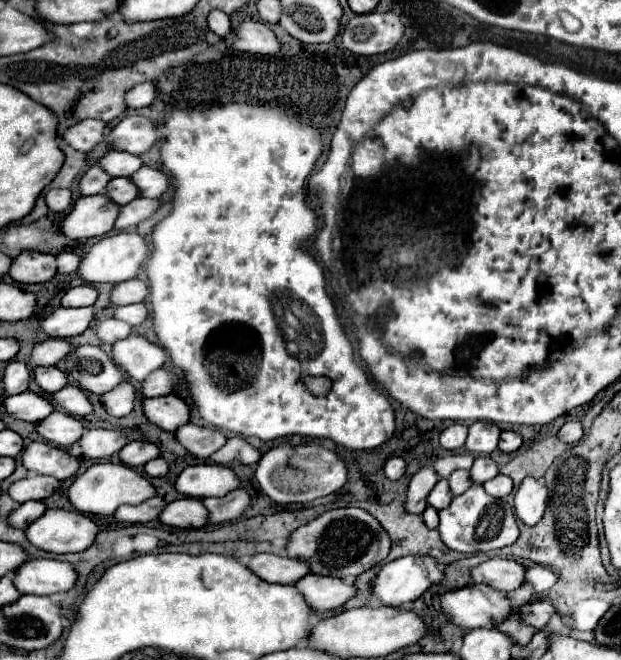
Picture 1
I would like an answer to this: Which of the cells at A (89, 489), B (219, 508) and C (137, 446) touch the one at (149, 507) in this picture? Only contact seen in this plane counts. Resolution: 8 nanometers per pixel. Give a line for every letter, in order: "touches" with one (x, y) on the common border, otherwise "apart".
A: touches (135, 505)
B: apart
C: apart

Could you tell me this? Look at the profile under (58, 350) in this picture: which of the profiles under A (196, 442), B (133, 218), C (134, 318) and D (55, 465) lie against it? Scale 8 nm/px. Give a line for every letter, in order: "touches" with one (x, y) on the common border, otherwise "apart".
A: apart
B: apart
C: apart
D: apart

